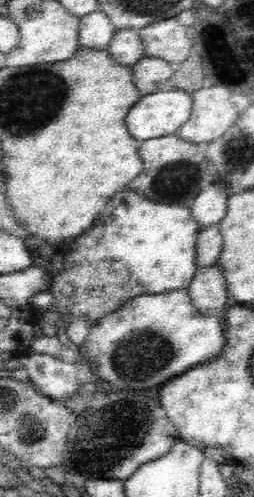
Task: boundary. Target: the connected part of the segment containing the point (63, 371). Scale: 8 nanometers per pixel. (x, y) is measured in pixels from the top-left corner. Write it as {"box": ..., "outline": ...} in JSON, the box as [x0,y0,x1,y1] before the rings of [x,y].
{"box":[21,353,81,399],"outline":[[[46,353],[21,354],[29,381],[46,397],[68,399],[81,385],[74,363]]]}

